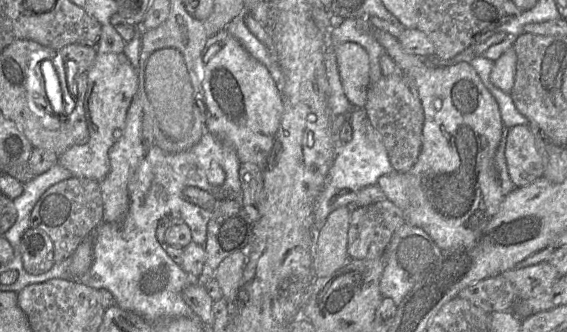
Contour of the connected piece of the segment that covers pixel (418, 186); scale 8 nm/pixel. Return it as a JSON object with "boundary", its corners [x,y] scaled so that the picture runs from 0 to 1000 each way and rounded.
{"boundary":[[[660,78],[654,96],[695,166],[693,178],[711,217],[732,241],[750,349],[746,434],[732,497],[718,518],[693,515],[675,527],[665,554],[681,593],[709,630],[716,666],[748,696],[751,690],[778,750],[827,738],[878,639],[889,596],[871,494],[889,386],[877,301],[827,187],[790,202],[753,196],[748,184],[751,172],[716,160],[702,111]]]}

